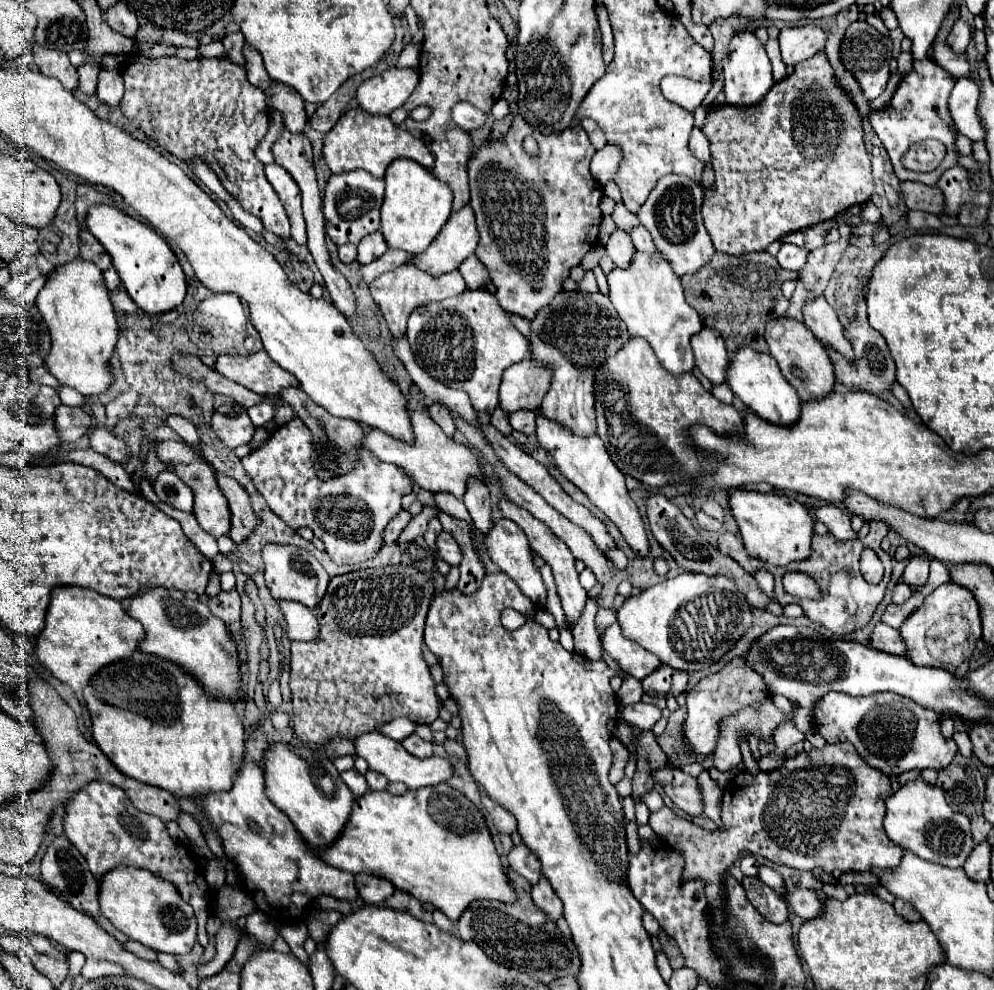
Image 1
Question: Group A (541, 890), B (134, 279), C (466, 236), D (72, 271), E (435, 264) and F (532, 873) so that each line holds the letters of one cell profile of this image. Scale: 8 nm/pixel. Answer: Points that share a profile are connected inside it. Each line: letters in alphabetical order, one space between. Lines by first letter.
A
B
C E
D
F

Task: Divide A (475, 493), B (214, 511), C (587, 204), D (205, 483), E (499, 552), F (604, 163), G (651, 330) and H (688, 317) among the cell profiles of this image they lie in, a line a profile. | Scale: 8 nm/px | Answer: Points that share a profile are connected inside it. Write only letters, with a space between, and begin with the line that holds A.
A
B D
C
E
F
G H

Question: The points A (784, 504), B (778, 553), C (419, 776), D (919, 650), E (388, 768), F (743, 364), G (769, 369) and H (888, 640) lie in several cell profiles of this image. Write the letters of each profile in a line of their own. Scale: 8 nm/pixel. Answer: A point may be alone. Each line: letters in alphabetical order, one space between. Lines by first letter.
A B
C E
D
F G
H

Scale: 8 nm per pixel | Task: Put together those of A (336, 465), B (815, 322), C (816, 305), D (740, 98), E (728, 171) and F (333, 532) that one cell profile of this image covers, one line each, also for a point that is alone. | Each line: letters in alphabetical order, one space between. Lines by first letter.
A
B C
D
E
F

